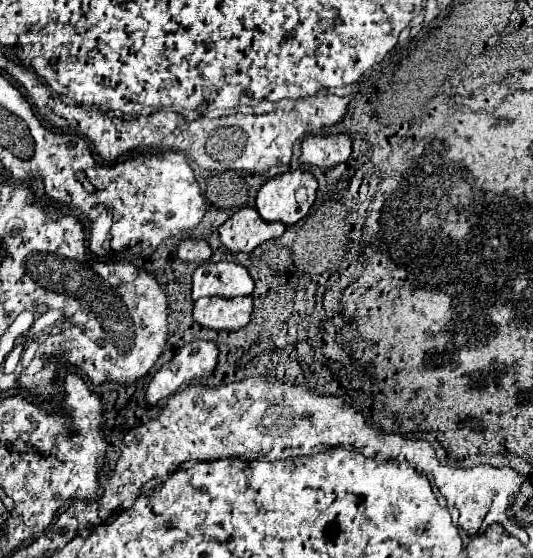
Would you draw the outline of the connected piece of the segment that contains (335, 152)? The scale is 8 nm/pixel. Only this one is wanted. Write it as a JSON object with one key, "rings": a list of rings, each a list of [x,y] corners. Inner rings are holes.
{"rings":[[[328,135],[328,137],[306,137],[302,141],[304,165],[314,165],[320,169],[336,167],[348,161],[352,153],[352,139],[348,135]]]}

